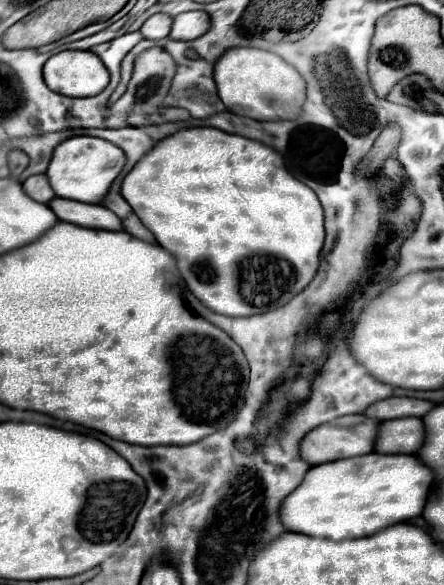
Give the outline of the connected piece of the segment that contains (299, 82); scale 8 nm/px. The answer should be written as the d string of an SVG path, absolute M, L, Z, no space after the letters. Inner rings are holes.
M229 48L215 62L213 80L225 108L253 120L295 120L305 102L305 80L301 74L281 56L261 48Z

